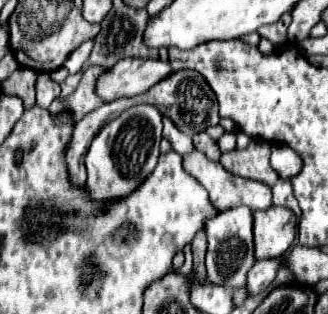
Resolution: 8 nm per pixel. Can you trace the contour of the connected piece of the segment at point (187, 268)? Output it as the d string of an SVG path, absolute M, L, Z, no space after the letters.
M190 245L185 246L183 251L185 253L184 264L178 269L172 269L172 271L178 272L191 278L193 272L193 257L192 257L191 246Z

